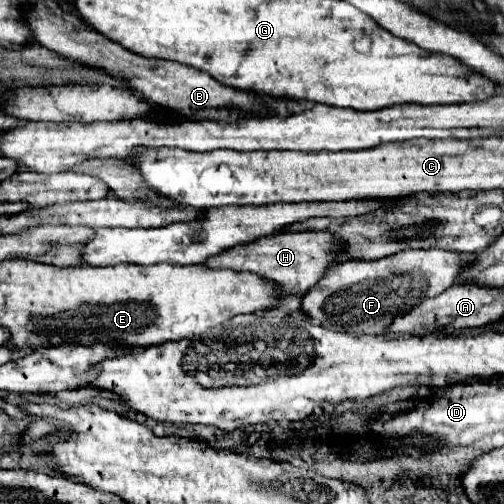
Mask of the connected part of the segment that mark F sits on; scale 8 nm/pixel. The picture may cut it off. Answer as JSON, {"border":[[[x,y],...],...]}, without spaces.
{"border":[[[444,249],[404,251],[376,261],[338,261],[326,269],[318,285],[302,297],[302,313],[328,329],[346,331],[350,335],[380,333],[398,313],[406,313],[424,299],[448,289],[464,267],[466,259]]]}

